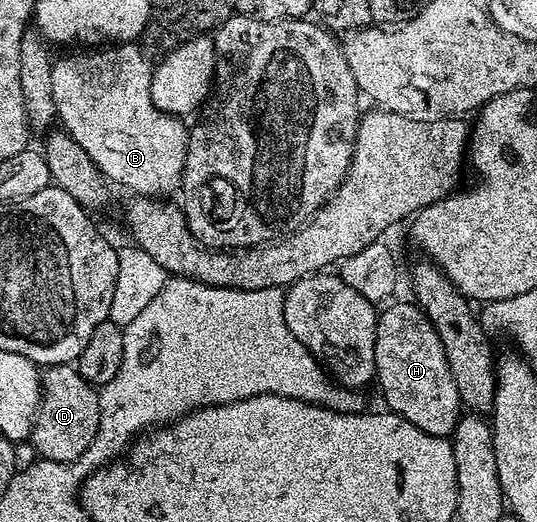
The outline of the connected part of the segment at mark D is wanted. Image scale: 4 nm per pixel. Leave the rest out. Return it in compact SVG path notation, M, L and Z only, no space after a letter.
M59 363L56 367L44 367L40 380L40 407L36 411L36 420L32 422L30 443L36 446L36 455L42 459L73 463L94 441L100 424L100 396L97 388L86 382L73 364Z

